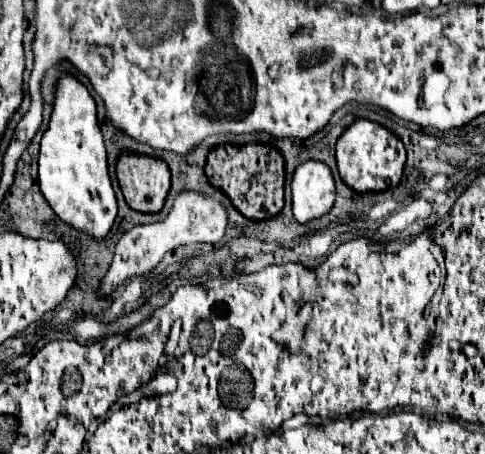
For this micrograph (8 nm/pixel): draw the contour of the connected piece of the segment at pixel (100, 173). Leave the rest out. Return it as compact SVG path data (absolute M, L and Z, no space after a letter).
M62 74L58 80L50 124L40 142L38 184L54 214L74 230L96 242L110 232L118 204L108 174L104 138L96 120L96 104L90 92L70 74Z

